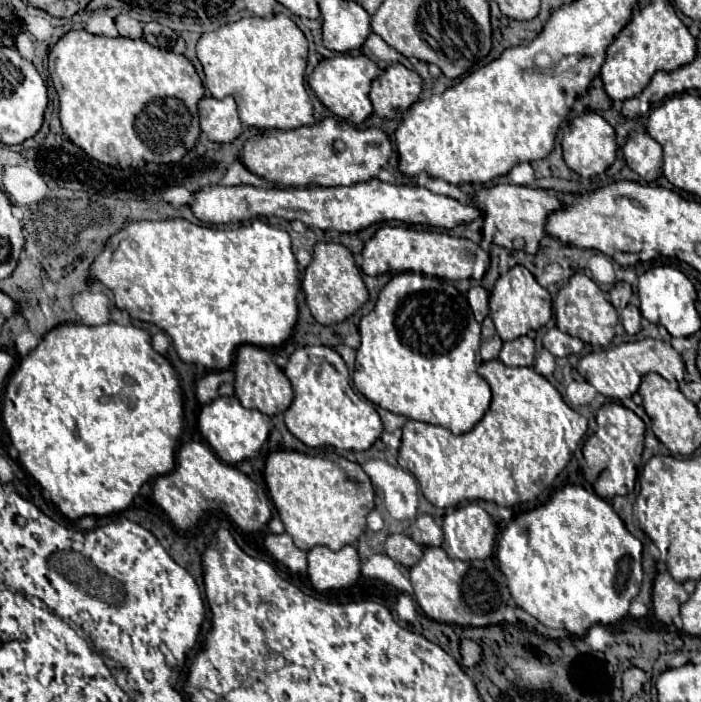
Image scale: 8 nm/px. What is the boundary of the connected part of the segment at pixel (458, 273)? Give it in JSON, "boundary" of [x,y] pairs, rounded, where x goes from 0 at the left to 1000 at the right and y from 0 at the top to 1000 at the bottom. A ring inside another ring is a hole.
{"boundary":[[[545,323],[536,335],[522,343],[516,355],[516,386],[522,392],[545,392],[545,389],[573,389],[573,386],[593,386],[613,395],[631,397],[685,397],[696,380],[696,360],[656,338],[642,338],[639,332],[608,329],[608,326],[585,326],[585,323]]]}

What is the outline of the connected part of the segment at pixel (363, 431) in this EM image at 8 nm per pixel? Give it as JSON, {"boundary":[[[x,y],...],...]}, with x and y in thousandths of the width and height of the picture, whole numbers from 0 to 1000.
{"boundary":[[[428,494],[405,526],[419,554],[419,571],[405,588],[411,614],[439,637],[474,634],[496,642],[522,642],[545,620],[545,597],[528,571],[514,568],[499,551],[491,511],[471,494]]]}

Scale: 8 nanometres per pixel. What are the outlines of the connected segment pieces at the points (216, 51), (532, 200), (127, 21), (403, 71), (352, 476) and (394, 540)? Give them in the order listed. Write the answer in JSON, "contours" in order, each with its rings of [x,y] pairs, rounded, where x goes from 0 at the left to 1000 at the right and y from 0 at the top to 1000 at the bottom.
{"contours":[[[[411,21],[388,24],[348,24],[337,33],[320,36],[302,47],[291,47],[280,64],[282,84],[291,98],[291,121],[308,141],[322,135],[340,147],[345,175],[368,184],[419,184],[448,175],[448,152],[434,121],[434,101],[439,87],[439,58],[425,36]]],[[[705,264],[679,275],[679,295],[690,303],[686,332],[698,346],[716,349],[722,355],[745,355],[750,360],[767,360],[779,332],[782,309],[805,295],[796,278],[782,275],[782,269],[759,269],[748,264]]],[[[174,19],[165,24],[165,38],[168,38],[168,47],[174,53],[183,53],[183,56],[200,56],[203,53],[203,33],[194,30],[191,24]]],[[[568,90],[548,98],[548,104],[531,115],[528,144],[539,167],[562,170],[568,167],[568,161],[579,158],[588,147],[593,147],[599,132],[602,132],[599,107]]],[[[397,640],[379,651],[377,685],[391,722],[397,722],[408,759],[431,785],[442,785],[451,776],[482,785],[491,776],[508,774],[522,756],[522,734],[534,725],[534,697],[528,679],[511,660],[485,654],[482,665],[459,651]]],[[[556,762],[548,782],[553,793],[559,793],[565,802],[571,802],[579,811],[591,808],[605,788],[605,782],[596,774],[591,774],[582,762]]]]}

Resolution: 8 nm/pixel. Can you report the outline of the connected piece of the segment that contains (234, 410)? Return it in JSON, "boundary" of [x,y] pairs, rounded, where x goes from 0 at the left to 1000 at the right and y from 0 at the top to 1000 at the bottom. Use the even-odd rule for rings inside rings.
{"boundary":[[[334,563],[311,566],[308,571],[291,577],[282,605],[285,605],[288,623],[305,640],[305,645],[325,662],[337,662],[345,654],[359,651],[382,628],[382,620],[385,620],[385,594],[371,588],[368,583],[345,580]]]}

